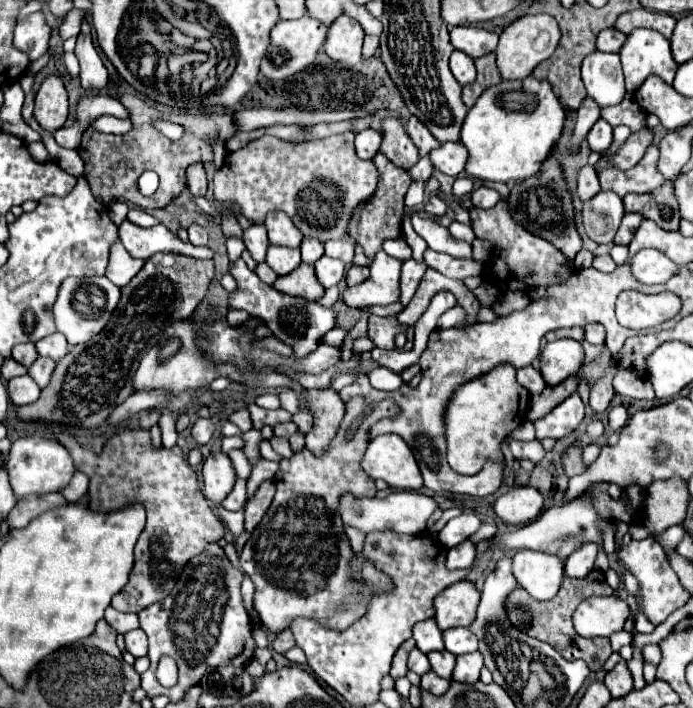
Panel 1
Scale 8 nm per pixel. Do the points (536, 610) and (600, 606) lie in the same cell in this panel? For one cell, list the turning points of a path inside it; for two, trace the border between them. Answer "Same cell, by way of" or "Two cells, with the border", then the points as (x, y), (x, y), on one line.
Two cells, with the border (609, 638), (580, 637), (574, 629), (573, 616), (578, 605), (584, 599), (615, 594)

